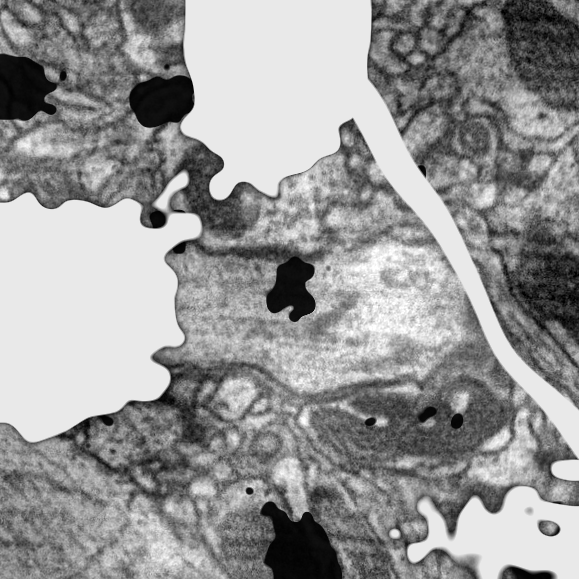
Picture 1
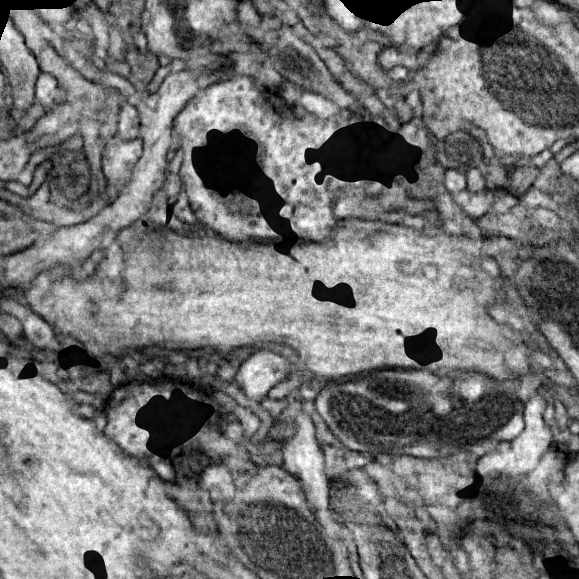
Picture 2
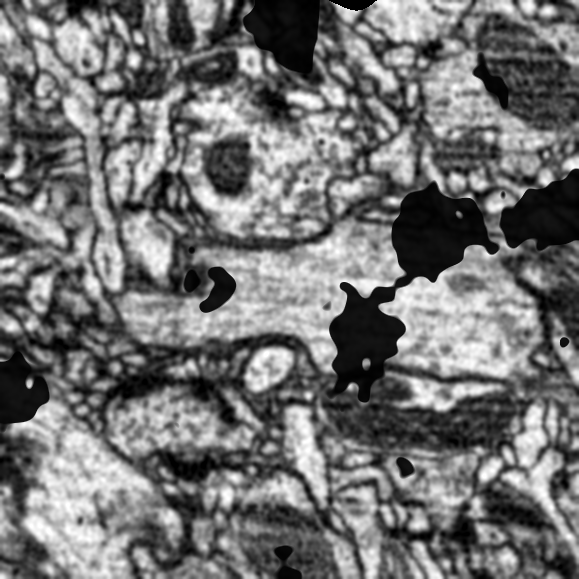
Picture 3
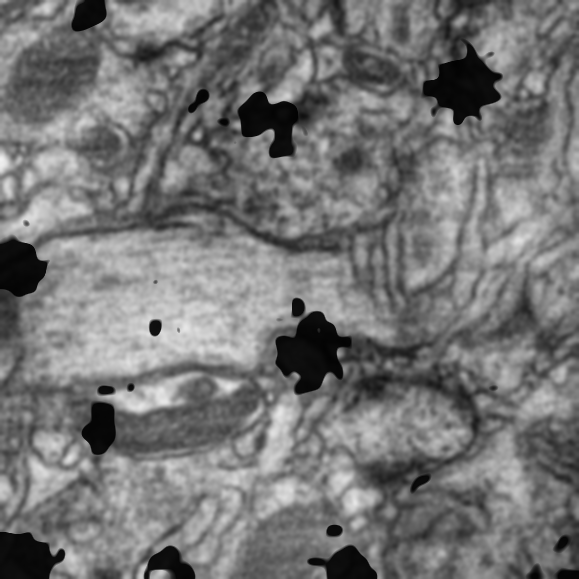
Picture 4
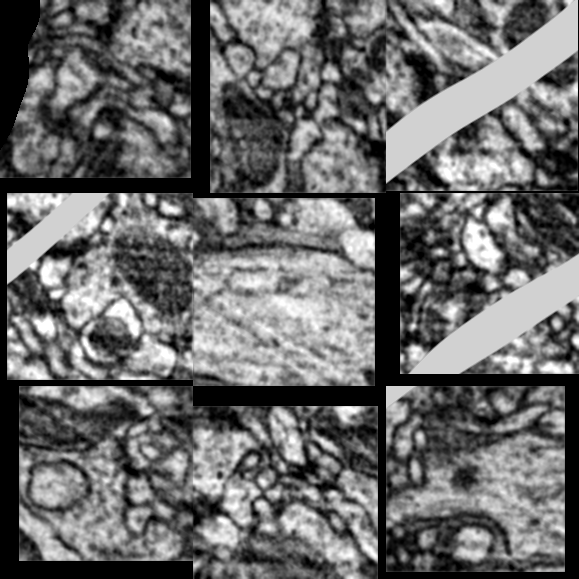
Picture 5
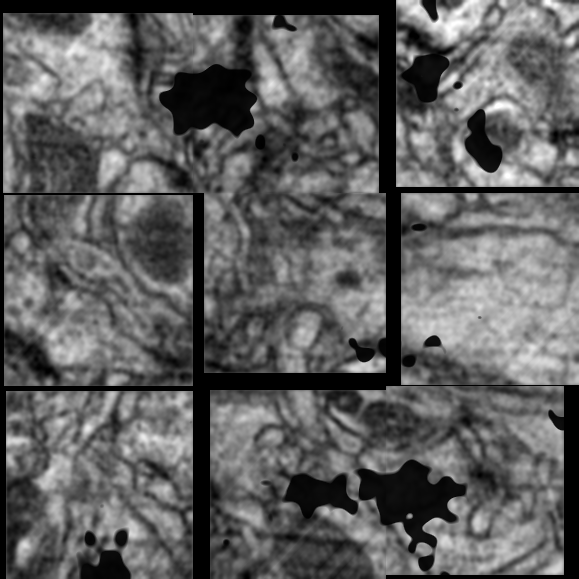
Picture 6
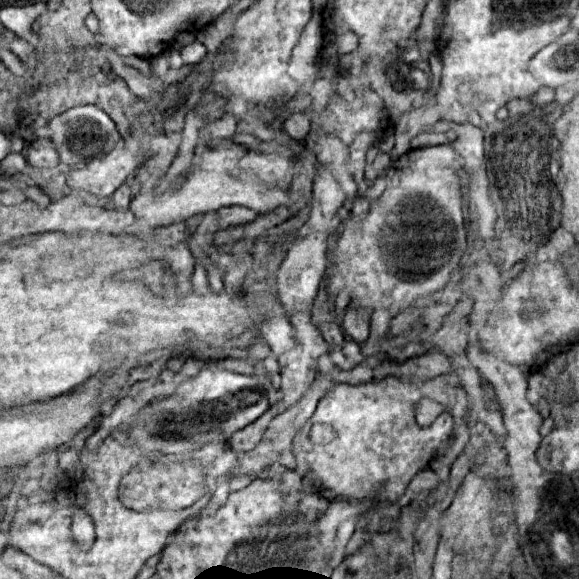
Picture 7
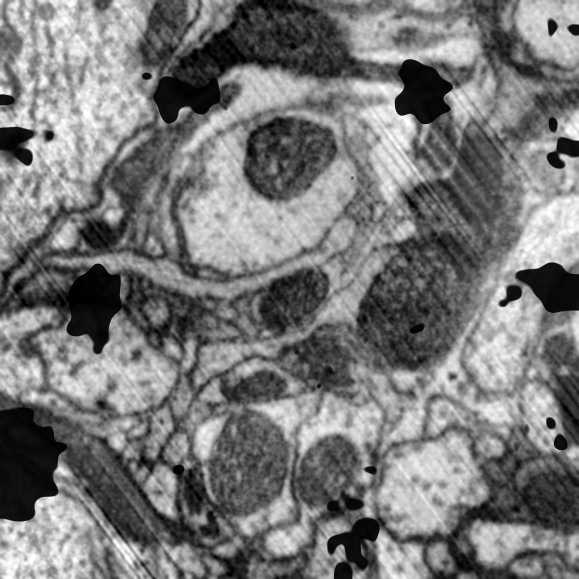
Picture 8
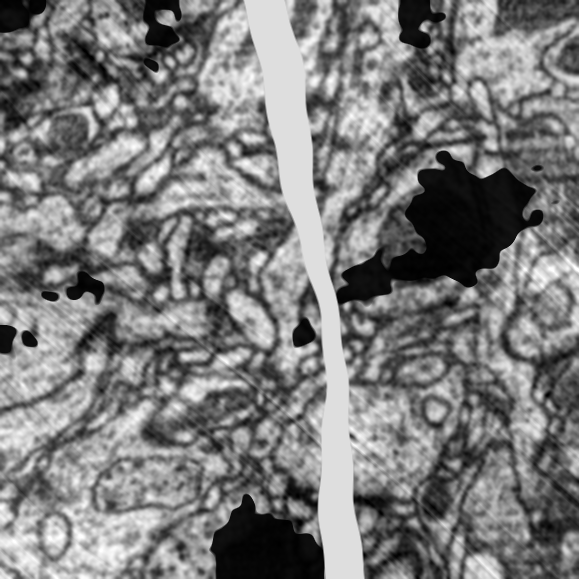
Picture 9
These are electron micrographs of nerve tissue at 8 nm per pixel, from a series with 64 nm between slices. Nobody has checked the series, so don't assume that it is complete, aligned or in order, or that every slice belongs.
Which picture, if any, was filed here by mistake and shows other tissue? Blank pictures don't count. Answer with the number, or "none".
8

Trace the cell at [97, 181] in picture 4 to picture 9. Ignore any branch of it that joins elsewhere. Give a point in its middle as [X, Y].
[23, 154]

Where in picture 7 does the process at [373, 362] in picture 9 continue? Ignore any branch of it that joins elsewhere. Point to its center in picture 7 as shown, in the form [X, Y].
[360, 374]

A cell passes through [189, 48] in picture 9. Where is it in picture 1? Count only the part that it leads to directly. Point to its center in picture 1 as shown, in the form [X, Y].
[404, 43]

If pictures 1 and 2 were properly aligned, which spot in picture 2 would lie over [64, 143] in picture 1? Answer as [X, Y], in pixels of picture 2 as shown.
[88, 123]

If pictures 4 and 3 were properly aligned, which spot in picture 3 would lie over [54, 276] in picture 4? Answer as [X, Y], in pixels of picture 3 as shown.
[524, 276]

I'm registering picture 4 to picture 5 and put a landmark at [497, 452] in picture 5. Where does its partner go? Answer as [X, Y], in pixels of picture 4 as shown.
[270, 254]

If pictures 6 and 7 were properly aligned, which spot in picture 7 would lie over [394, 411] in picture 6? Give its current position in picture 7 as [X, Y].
[168, 416]

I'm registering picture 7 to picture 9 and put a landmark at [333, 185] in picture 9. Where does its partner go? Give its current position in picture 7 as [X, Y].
[321, 187]

